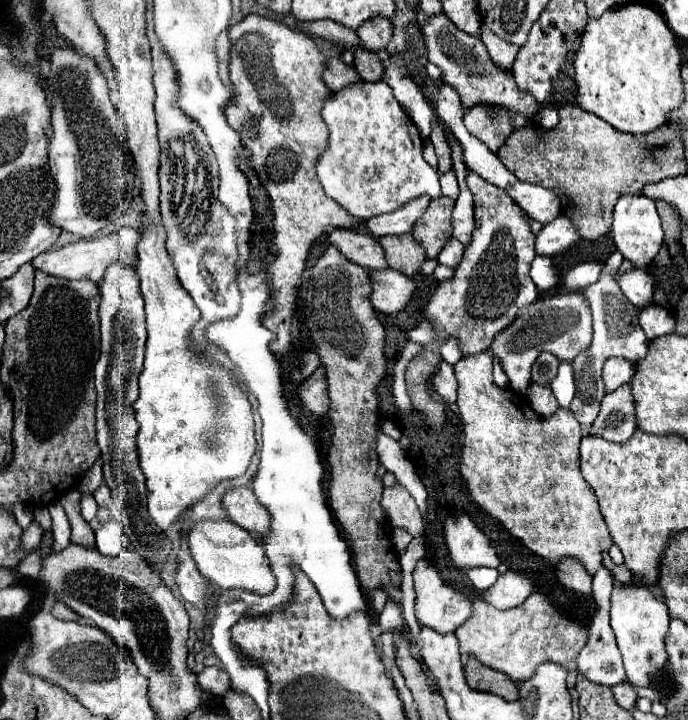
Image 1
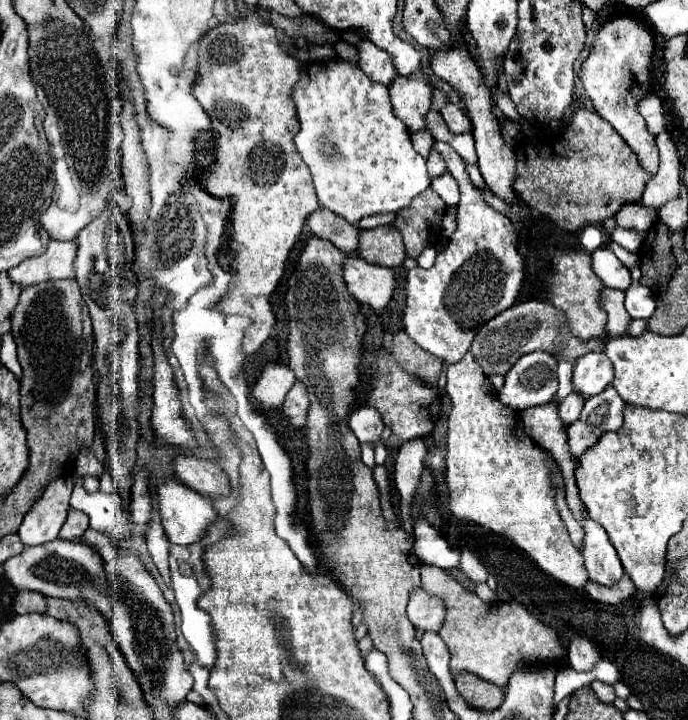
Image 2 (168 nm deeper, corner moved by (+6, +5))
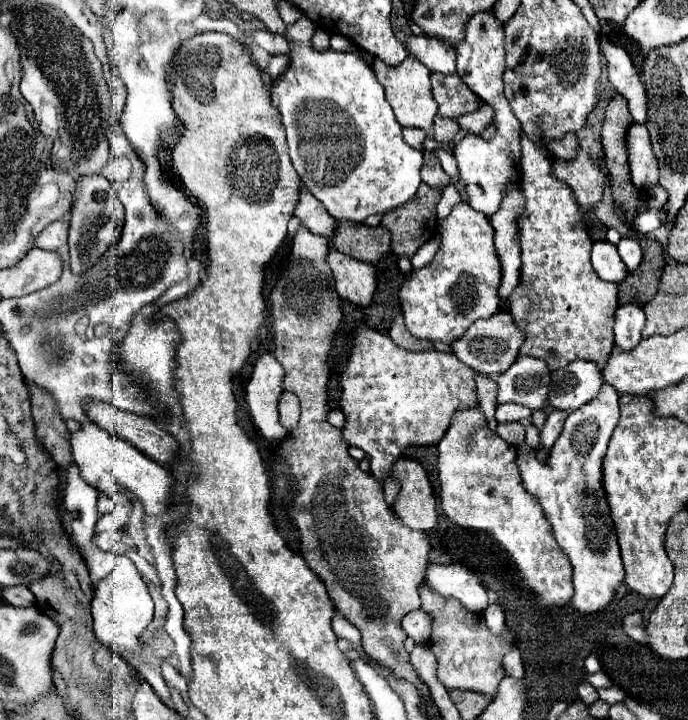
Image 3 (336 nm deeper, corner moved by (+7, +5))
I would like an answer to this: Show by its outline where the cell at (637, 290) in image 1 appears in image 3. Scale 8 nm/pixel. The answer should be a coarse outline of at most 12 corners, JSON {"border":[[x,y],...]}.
{"border":[[594,243],[592,265],[604,281],[620,283],[628,275],[616,247]]}

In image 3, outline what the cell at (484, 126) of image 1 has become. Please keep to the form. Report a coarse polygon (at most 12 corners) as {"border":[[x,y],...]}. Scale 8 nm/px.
{"border":[[434,117],[434,139],[452,141],[460,131],[458,121]]}

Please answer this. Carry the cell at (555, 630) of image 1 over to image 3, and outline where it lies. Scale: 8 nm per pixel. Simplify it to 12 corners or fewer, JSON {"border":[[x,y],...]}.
{"border":[[420,585],[446,689],[494,695],[518,643],[482,613]]}

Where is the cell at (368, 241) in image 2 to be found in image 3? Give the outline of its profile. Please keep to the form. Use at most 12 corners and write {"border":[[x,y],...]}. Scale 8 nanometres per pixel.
{"border":[[338,221],[340,253],[378,263],[392,251],[382,225]]}

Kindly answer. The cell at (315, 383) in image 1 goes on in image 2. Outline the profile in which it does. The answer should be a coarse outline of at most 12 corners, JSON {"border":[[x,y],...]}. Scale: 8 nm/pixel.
{"border":[[299,381],[283,403],[283,415],[293,427],[305,425],[309,397]]}

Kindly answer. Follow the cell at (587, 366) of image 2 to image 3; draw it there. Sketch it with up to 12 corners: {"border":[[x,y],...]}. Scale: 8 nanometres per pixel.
{"border":[[592,361],[552,371],[550,405],[574,411],[604,377]]}

